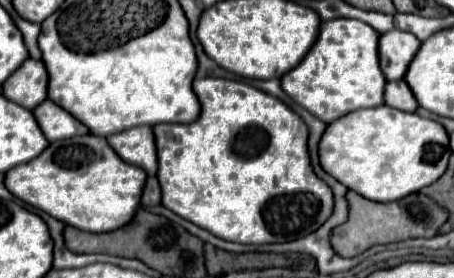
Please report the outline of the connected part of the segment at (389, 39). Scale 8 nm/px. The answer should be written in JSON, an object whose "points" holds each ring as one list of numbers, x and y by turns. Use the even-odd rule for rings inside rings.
{"points":[[387,31,379,35,379,65,387,81,399,81,407,73,421,41,407,31]]}

